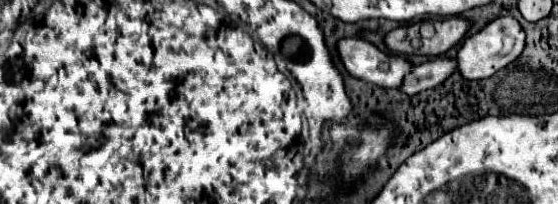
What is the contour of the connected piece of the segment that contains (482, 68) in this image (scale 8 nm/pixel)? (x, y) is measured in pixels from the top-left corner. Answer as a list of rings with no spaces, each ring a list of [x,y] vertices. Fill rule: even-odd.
[[[497,17],[497,19],[489,21],[481,31],[477,31],[475,35],[469,35],[469,37],[463,41],[463,45],[461,45],[461,49],[457,51],[457,57],[455,57],[457,69],[459,69],[459,73],[461,73],[465,79],[469,79],[469,81],[487,79],[487,77],[491,77],[493,73],[497,73],[499,69],[507,67],[511,61],[515,61],[515,59],[521,55],[523,47],[525,47],[525,31],[523,31],[523,27],[517,23],[517,19],[513,19],[513,17]],[[503,37],[513,37],[513,39],[515,39],[513,49],[511,49],[507,55],[499,55],[499,51],[501,51],[501,47],[503,47]]]

